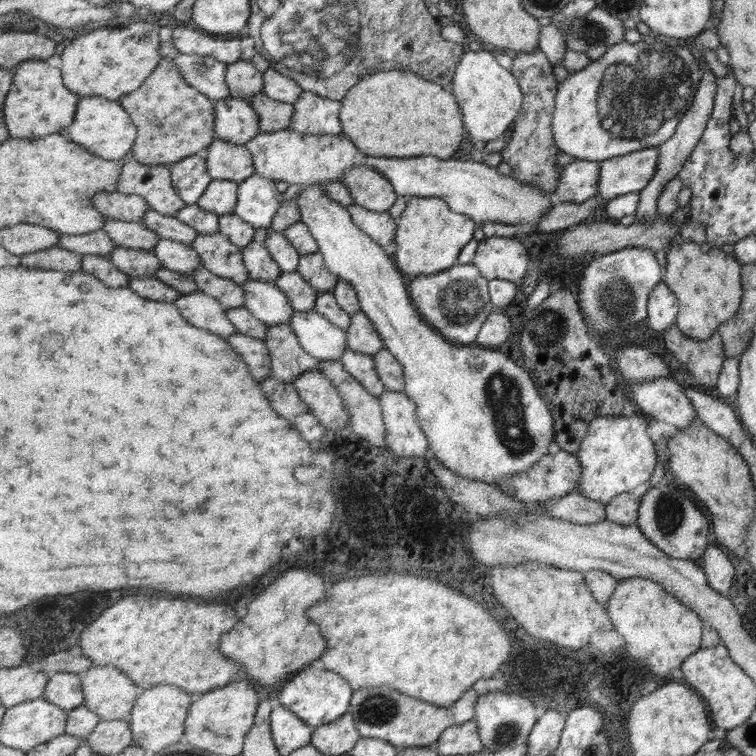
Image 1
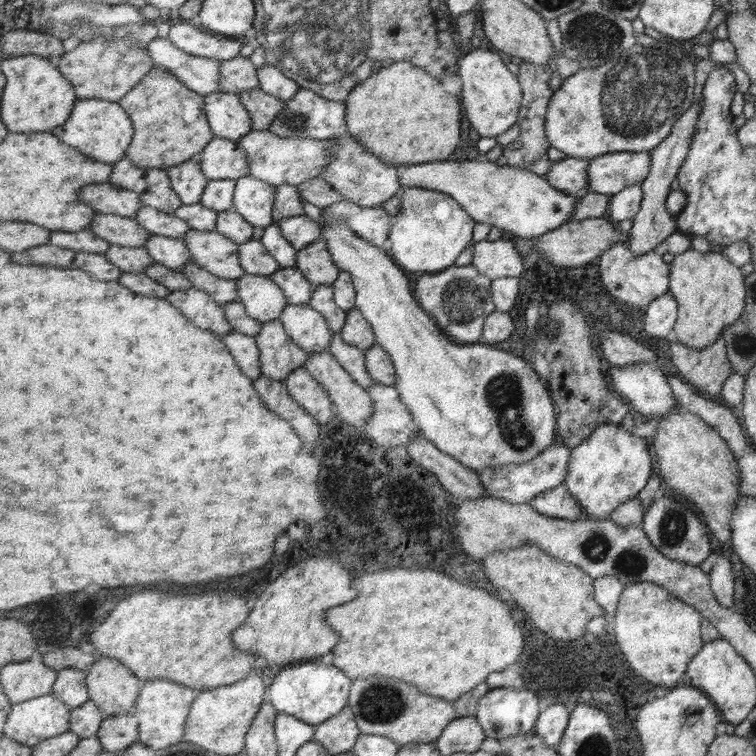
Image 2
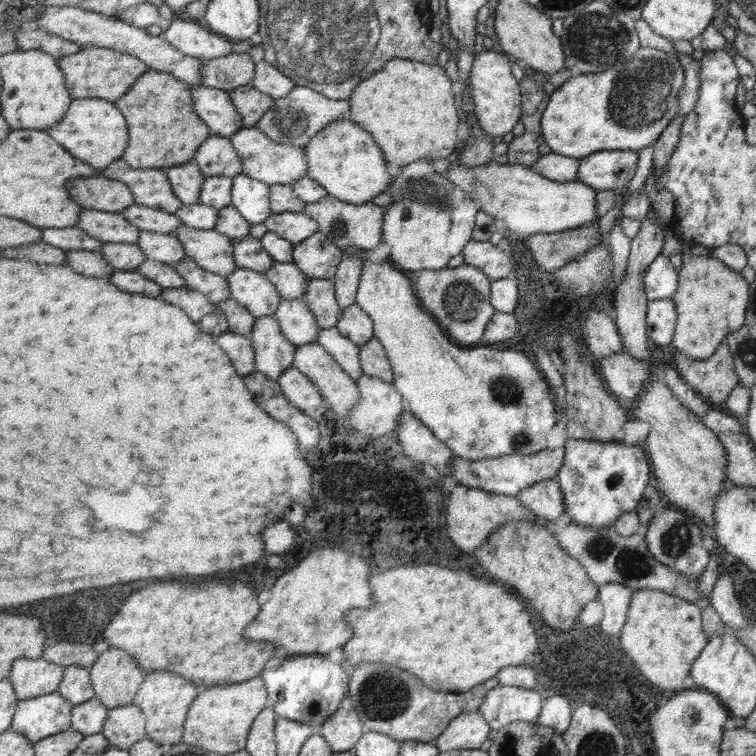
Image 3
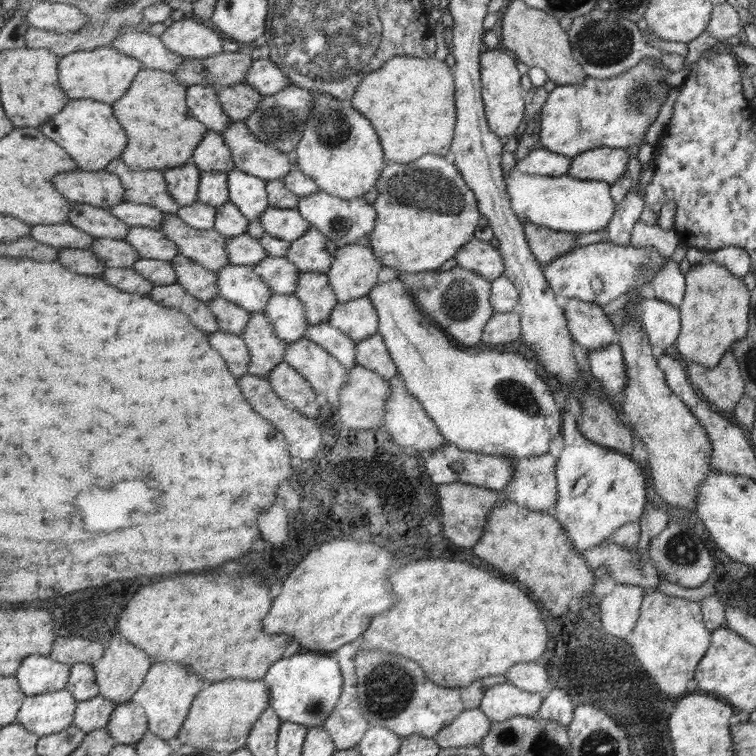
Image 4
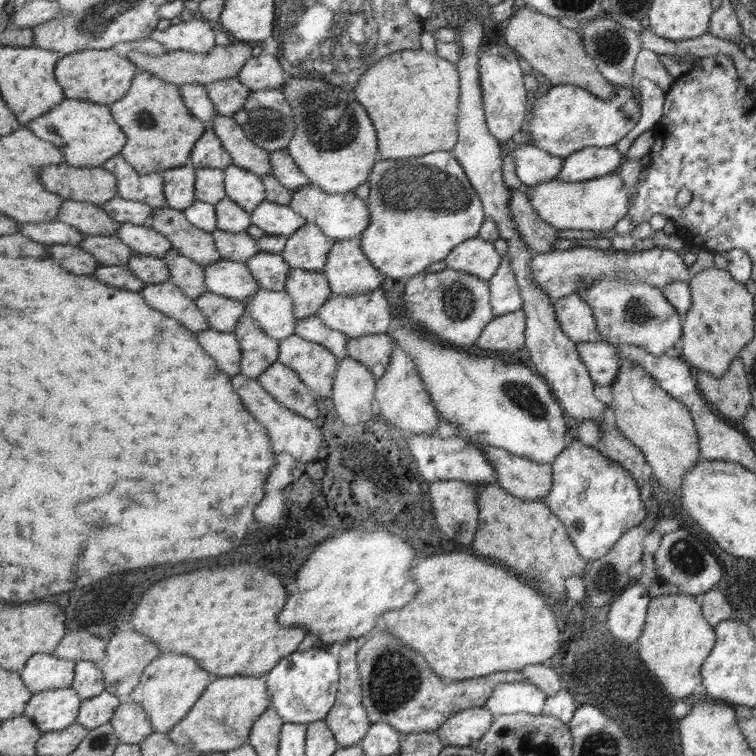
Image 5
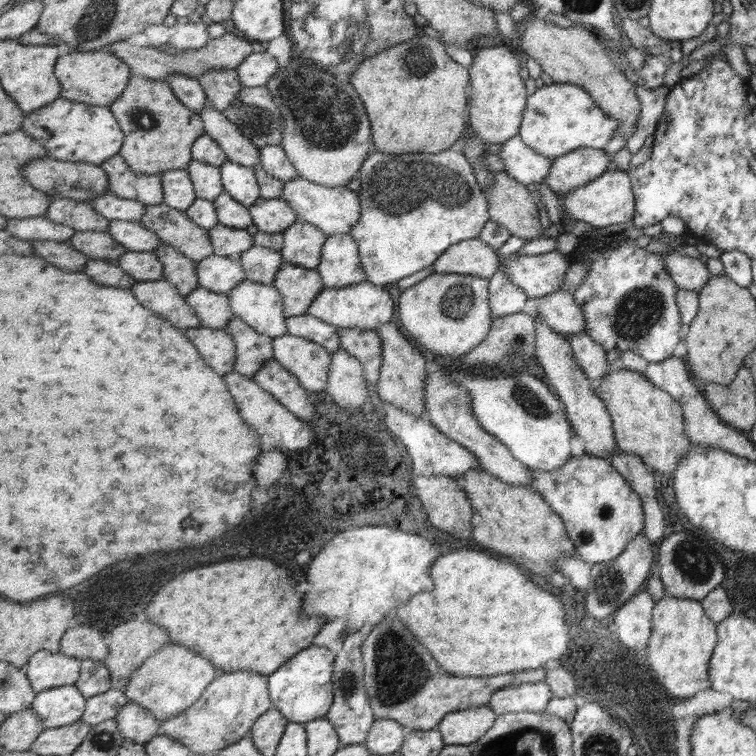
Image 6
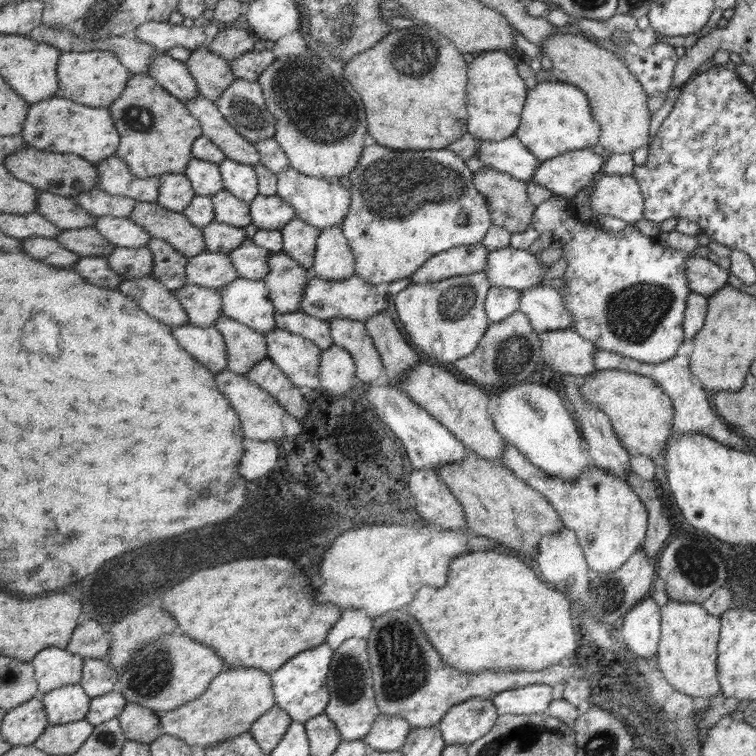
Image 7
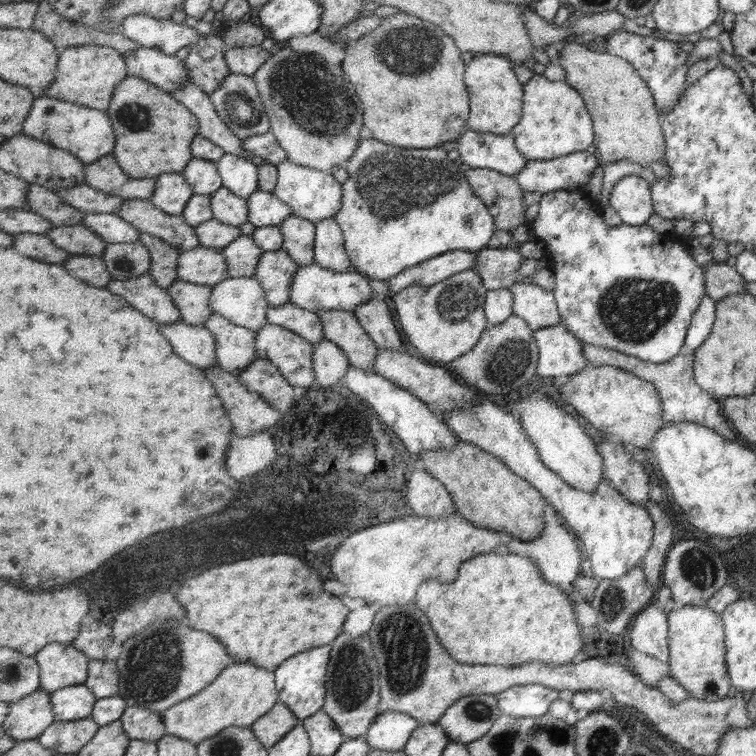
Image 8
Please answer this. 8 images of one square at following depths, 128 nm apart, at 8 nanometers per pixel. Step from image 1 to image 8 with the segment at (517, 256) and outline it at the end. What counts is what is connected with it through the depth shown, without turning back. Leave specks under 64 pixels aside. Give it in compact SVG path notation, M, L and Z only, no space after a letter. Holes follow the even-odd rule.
M449 250L444 255L406 268L400 275L385 281L390 284L392 296L413 285L433 286L447 280L450 276L475 267L477 255L474 251Z

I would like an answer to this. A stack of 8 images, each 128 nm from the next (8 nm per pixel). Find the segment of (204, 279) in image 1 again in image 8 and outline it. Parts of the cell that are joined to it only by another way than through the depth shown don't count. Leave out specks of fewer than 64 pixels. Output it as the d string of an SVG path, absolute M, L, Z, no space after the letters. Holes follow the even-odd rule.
M147 232L140 233L139 241L149 249L151 255L150 275L161 288L171 288L180 278L178 263L181 252L167 244L161 237Z

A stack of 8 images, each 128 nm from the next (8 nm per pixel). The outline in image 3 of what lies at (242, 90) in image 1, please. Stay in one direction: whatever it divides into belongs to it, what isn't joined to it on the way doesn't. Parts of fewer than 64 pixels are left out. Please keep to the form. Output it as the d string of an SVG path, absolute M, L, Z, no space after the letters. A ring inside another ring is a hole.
M248 53L212 59L203 65L203 85L228 92L247 86L256 78L256 66Z

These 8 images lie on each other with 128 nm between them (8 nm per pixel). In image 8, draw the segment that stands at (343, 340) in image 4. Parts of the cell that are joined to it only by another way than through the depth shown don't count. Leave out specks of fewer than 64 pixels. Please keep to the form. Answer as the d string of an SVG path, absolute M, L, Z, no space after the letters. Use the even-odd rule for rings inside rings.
M291 301L283 306L270 306L268 308L268 322L292 330L311 344L319 344L326 338L318 313L301 308Z

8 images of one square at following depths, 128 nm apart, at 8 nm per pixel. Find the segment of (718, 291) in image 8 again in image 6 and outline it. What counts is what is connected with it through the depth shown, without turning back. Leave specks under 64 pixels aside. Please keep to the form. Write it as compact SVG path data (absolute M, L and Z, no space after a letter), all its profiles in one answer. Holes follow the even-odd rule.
M671 252L662 253L662 256L664 256L665 271L675 281L677 289L698 292L711 276L707 272L704 259L671 254Z

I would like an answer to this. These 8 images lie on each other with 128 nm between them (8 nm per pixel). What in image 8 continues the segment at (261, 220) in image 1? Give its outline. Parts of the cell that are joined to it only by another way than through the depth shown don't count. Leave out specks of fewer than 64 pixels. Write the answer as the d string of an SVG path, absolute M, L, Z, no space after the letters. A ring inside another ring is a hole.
M225 153L217 162L223 186L230 188L237 196L249 198L260 189L259 166L243 156Z

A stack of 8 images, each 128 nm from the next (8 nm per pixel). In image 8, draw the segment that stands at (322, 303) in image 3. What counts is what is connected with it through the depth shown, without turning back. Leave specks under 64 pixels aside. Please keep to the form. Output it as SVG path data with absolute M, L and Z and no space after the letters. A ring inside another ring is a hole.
M283 250L264 251L254 277L261 281L270 306L283 306L290 301L291 285L299 264Z

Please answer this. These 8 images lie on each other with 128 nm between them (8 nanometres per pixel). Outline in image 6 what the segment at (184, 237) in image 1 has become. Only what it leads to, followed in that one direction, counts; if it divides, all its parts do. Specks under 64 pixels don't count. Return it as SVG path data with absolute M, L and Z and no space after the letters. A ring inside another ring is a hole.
M107 190L103 196L98 196L88 202L98 213L111 220L127 220L140 222L146 211L146 204L117 196Z

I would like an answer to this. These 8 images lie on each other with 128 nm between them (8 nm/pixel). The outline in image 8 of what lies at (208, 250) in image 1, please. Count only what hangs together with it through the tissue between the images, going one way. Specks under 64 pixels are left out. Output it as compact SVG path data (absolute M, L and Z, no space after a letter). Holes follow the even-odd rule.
M126 199L119 216L136 226L140 232L161 237L180 252L193 250L201 245L195 227L185 220L184 215L167 214L151 201Z

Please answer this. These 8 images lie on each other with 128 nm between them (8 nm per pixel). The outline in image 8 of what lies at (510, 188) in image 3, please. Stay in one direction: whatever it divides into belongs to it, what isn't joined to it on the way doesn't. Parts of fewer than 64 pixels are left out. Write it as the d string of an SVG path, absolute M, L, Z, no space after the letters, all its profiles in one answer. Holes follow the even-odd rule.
M634 174L615 182L609 203L625 224L643 225L651 212L655 213L652 211L651 187Z

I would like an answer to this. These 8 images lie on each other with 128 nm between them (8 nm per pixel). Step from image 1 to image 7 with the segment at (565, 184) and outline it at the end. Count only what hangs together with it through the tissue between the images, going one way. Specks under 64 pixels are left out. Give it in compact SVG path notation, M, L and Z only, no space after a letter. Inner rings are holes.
M515 134L505 140L482 140L475 151L485 167L510 174L517 180L529 182L542 161L531 152Z

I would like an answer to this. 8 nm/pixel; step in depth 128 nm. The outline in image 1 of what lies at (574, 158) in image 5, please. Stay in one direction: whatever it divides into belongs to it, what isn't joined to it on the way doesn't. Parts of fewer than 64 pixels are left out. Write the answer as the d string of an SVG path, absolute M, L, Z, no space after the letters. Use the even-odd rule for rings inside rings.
M651 147L599 161L599 195L608 202L617 195L639 192L655 174L658 158L659 147Z

